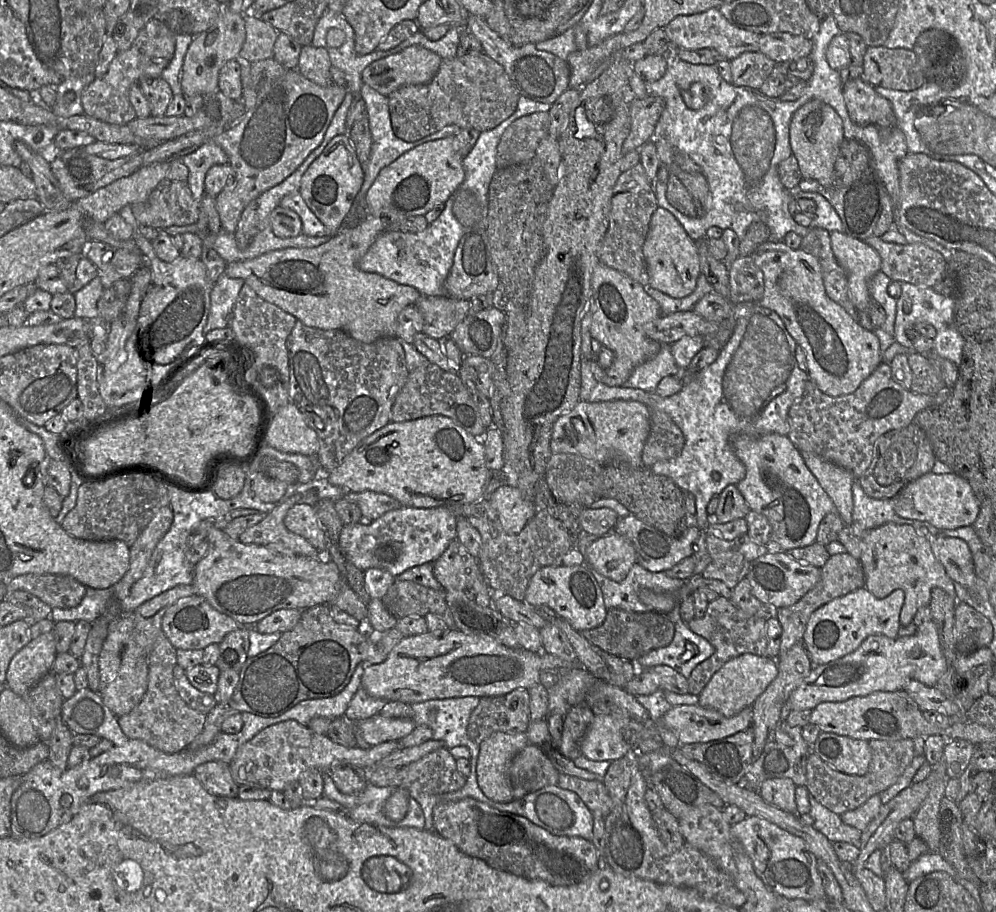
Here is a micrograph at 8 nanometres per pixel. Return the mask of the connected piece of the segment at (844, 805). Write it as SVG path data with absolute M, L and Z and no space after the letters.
M911 739L869 740L871 763L864 775L849 775L837 771L821 760L812 751L807 755L806 784L809 793L824 807L841 815L854 810L866 802L871 796L879 794L895 783L915 756L914 743Z

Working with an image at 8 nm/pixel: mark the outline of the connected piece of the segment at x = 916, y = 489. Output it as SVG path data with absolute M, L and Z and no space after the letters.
M928 472L906 484L892 499L894 510L900 517L926 521L939 530L972 526L980 510L980 501L968 480L956 473Z

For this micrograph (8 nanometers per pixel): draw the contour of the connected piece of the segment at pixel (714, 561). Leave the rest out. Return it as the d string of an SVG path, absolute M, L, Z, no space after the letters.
M708 532L706 544L711 562L701 575L721 580L732 590L746 577L751 563L770 552L767 545L755 543L746 534L725 540L716 532Z

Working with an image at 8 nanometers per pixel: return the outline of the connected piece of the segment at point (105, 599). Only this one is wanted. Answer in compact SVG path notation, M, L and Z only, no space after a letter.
M113 586L105 589L87 587L85 596L78 606L69 609L52 608L50 618L54 623L76 623L80 620L92 623L108 609L112 599Z

